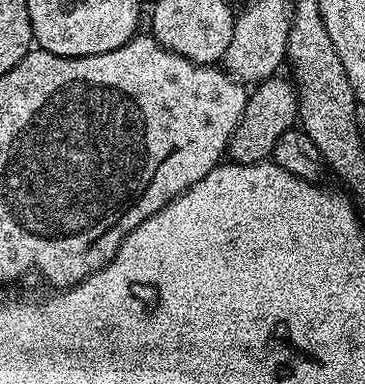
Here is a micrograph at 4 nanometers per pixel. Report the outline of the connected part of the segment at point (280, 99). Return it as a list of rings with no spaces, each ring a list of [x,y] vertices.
[[[274,76],[266,82],[256,83],[246,97],[243,116],[229,141],[228,157],[239,164],[255,164],[266,161],[272,155],[275,144],[283,132],[295,126],[299,118],[296,85],[288,77]]]

